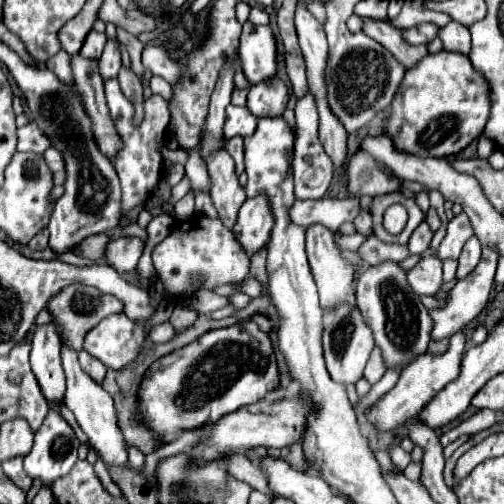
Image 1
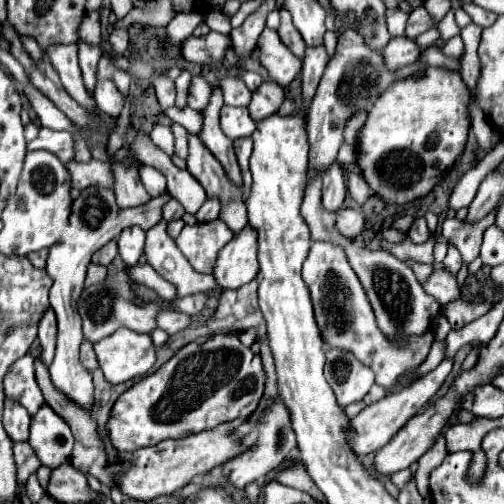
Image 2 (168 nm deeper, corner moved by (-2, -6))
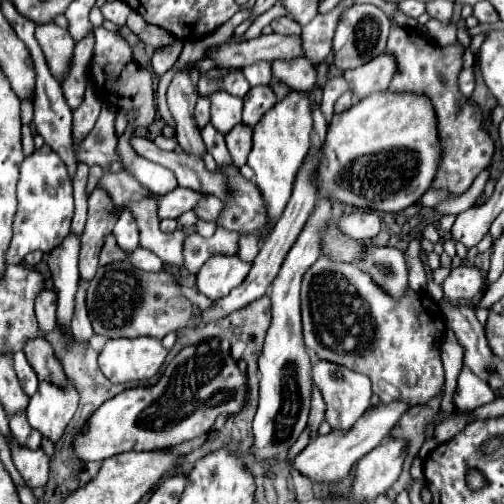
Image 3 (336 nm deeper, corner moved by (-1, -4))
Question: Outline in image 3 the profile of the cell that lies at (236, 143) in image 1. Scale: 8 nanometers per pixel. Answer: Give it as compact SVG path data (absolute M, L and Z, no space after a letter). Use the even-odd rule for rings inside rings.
M237 124L235 128L231 128L231 132L225 134L225 142L235 160L235 166L241 168L251 152L251 128L247 128L245 124Z

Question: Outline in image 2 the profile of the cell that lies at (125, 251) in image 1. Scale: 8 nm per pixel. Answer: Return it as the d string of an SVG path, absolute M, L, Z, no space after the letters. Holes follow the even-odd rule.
M132 226L120 234L118 248L120 248L120 256L122 256L126 266L138 264L140 254L144 250L144 240L146 240L146 232L140 230L138 226Z

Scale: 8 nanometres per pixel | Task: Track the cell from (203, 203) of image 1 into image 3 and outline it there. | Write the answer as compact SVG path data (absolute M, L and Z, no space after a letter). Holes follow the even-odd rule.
M205 196L203 198L203 204L199 204L199 208L195 208L195 212L197 212L197 216L201 218L201 220L205 220L205 222L217 222L217 218L221 216L221 212L223 212L223 202L221 200L215 200L213 196Z

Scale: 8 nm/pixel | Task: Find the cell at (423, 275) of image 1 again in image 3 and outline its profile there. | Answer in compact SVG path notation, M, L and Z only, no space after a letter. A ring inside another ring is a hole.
M461 264L459 268L453 268L449 278L443 282L443 292L449 300L467 300L477 308L485 294L485 276L481 276L479 268Z

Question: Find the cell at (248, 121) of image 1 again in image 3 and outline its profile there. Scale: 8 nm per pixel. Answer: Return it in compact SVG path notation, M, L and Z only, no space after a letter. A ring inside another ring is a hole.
M217 90L213 94L209 94L211 100L211 124L227 134L235 124L241 122L241 108L243 108L243 100L237 96L227 94L225 90Z

